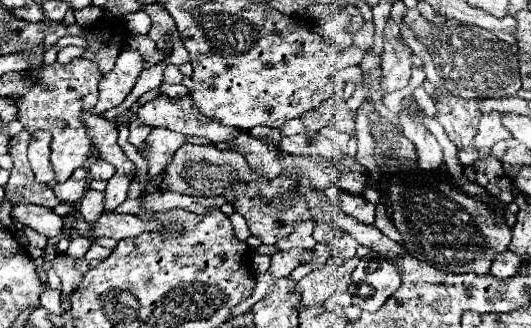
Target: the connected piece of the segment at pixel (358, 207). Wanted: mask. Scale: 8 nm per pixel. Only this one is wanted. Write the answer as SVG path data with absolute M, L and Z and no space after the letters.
M334 186L334 192L338 192L338 206L352 218L364 222L364 224L374 224L374 204L368 202L366 198L362 196L352 196L340 188Z

